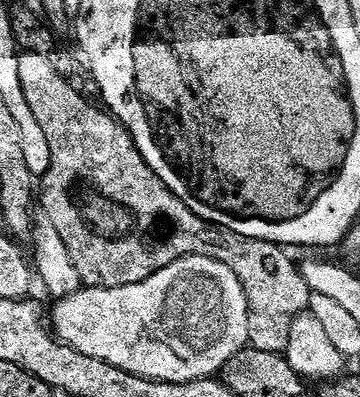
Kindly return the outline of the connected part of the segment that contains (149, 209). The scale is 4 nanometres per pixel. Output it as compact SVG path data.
M38 53L21 54L18 77L22 81L22 93L26 93L26 105L30 105L38 125L42 125L42 133L46 133L46 142L50 144L50 169L42 176L41 183L44 184L41 187L39 184L38 203L44 206L41 207L42 214L53 223L54 229L58 229L70 258L74 260L74 269L78 269L81 284L106 289L134 285L187 255L222 261L222 265L234 269L246 293L249 344L263 351L283 352L288 345L292 322L297 315L309 310L314 294L306 285L303 270L288 256L291 254L279 243L242 237L195 215L148 168L123 123L113 118L103 106L95 107L89 96L78 93L78 89L71 87L53 69L46 57L38 57Z

